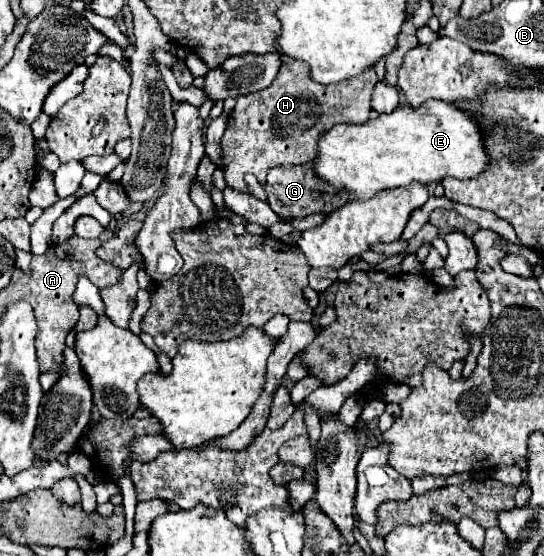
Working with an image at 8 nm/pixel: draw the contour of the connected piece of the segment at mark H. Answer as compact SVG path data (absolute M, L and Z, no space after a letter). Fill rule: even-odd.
M286 59L274 83L262 91L238 95L236 107L228 117L228 127L220 141L222 171L226 185L238 193L250 193L244 181L246 171L266 185L266 169L274 166L302 165L318 159L318 141L338 123L362 125L368 121L370 95L378 77L366 69L366 77L350 77L340 83L322 85L310 77L310 67L300 59Z

